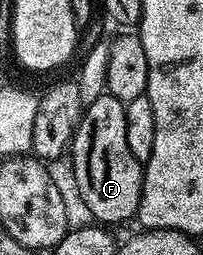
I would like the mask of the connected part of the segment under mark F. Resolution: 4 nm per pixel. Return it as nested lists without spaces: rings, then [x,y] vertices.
[[[103,93],[100,97],[96,97],[96,101],[85,104],[81,118],[78,120],[78,129],[75,132],[72,144],[72,155],[74,151],[74,183],[78,186],[78,191],[82,194],[82,199],[86,202],[86,207],[95,215],[97,222],[102,225],[110,225],[108,223],[122,223],[125,219],[133,220],[138,214],[138,206],[142,200],[142,172],[144,165],[136,157],[132,157],[132,149],[128,149],[128,133],[126,132],[126,104],[121,103],[116,97],[112,97],[108,93]]]

